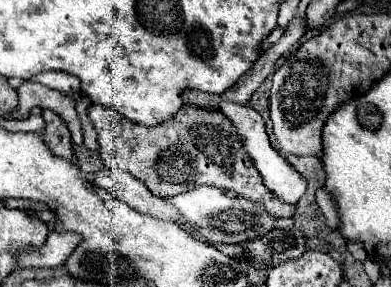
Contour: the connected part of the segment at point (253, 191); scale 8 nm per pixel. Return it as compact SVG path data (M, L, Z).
M90 105L88 117L98 137L100 157L108 165L128 171L158 197L190 191L198 185L212 185L260 203L264 211L276 219L294 215L294 205L282 203L264 187L262 177L246 155L234 125L222 115L222 111L206 111L194 105L184 105L170 121L156 127L136 125L106 105Z

